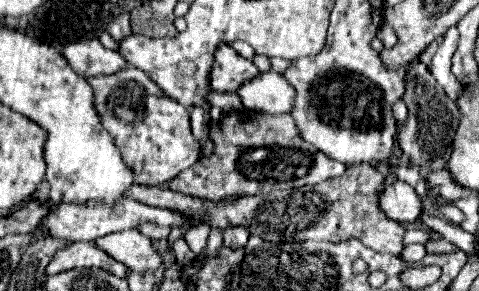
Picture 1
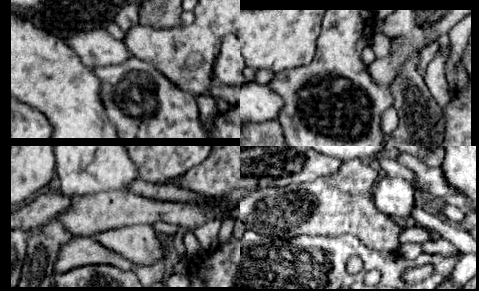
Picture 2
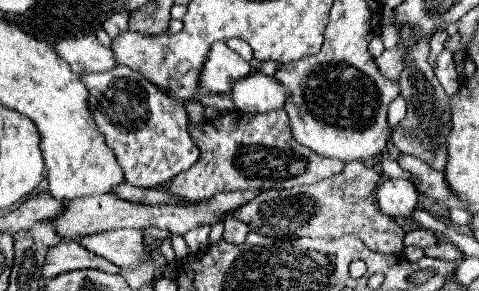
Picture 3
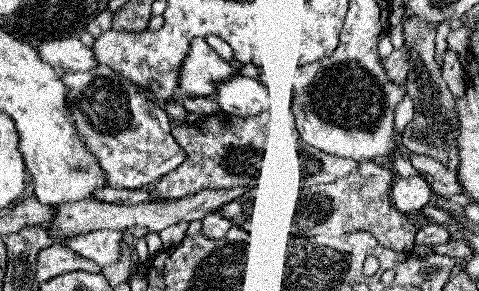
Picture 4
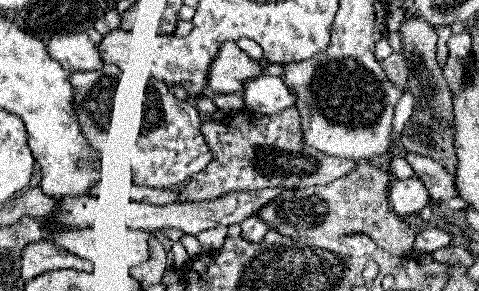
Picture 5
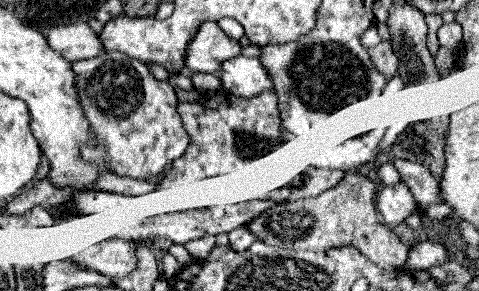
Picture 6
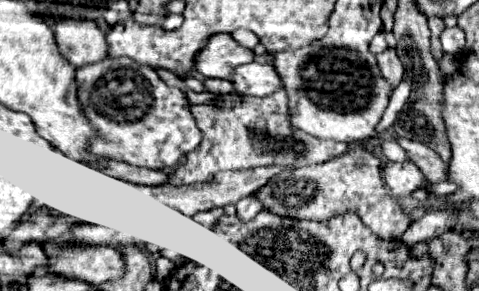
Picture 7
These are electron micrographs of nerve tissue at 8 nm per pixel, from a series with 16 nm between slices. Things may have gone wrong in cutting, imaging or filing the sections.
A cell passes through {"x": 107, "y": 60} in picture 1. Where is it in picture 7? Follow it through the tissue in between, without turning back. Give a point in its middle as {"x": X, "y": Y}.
{"x": 83, "y": 40}

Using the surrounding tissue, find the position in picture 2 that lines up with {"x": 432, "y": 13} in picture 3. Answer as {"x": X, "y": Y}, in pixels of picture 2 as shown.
{"x": 423, "y": 23}

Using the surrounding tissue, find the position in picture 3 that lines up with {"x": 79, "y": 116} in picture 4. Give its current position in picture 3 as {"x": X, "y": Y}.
{"x": 98, "y": 117}

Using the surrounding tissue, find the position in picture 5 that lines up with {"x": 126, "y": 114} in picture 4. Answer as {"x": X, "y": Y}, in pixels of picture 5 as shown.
{"x": 159, "y": 113}

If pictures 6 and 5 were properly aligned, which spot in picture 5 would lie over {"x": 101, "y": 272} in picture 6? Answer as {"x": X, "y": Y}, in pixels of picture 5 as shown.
{"x": 79, "y": 256}

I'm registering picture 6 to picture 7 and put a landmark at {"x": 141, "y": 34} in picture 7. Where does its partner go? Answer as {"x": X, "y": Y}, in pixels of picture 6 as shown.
{"x": 131, "y": 28}

